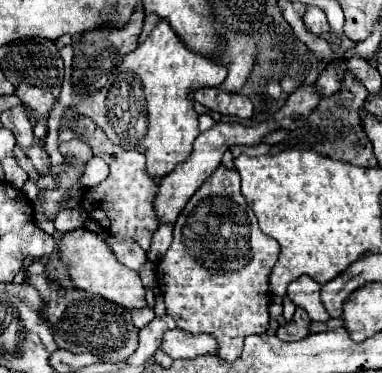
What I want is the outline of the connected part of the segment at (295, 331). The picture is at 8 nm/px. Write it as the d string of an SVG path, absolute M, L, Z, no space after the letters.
M296 306L296 314L294 314L294 320L288 324L288 332L290 334L276 334L280 340L284 342L294 342L294 340L300 340L304 336L308 336L308 326L310 326L310 318L302 318L304 316L304 308L298 308Z

